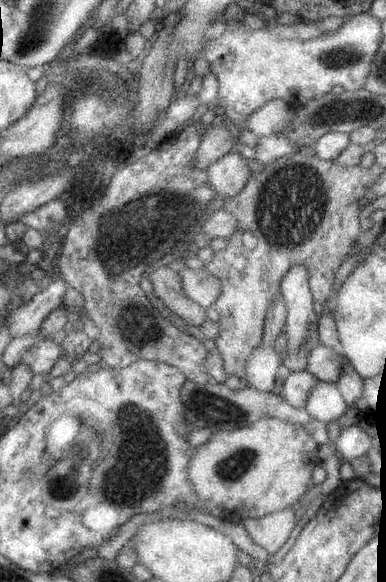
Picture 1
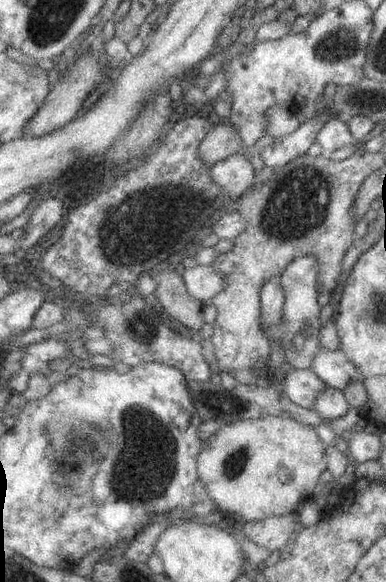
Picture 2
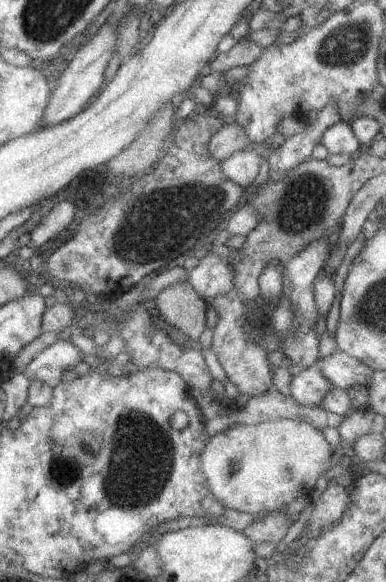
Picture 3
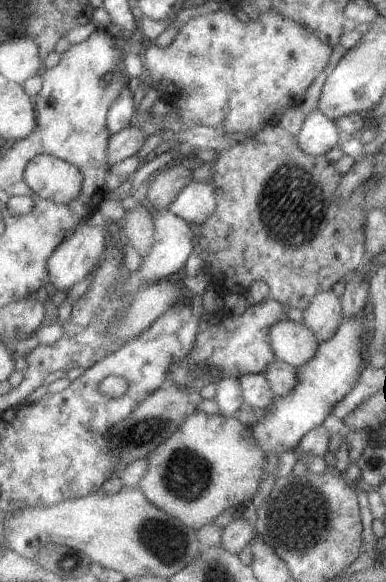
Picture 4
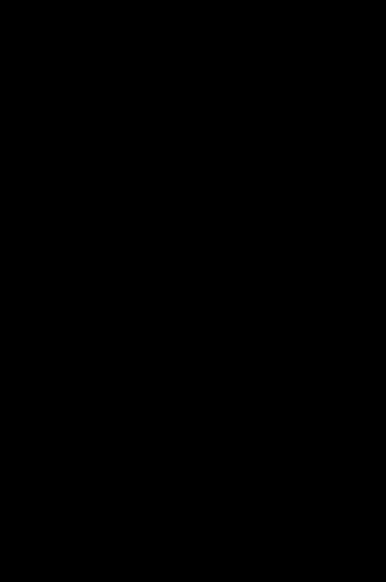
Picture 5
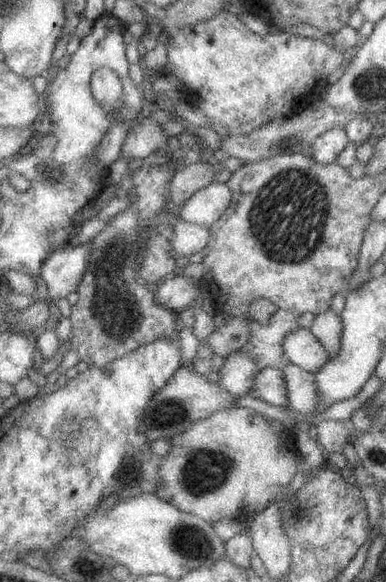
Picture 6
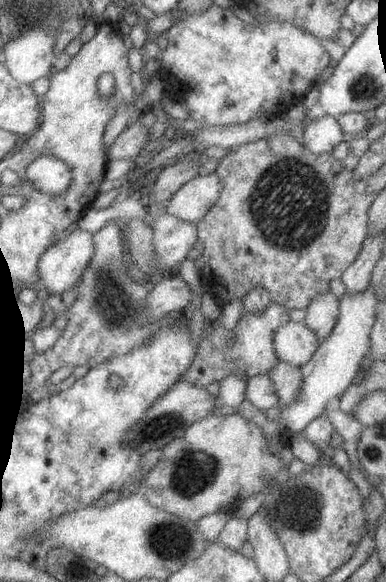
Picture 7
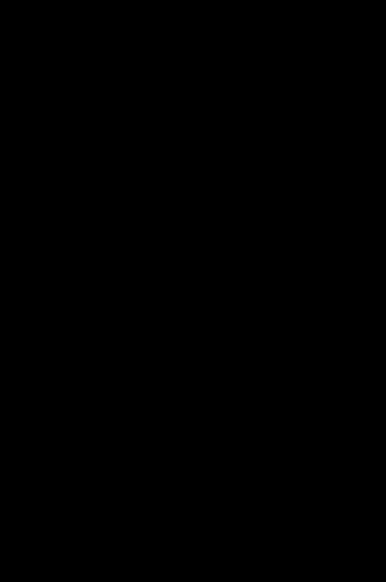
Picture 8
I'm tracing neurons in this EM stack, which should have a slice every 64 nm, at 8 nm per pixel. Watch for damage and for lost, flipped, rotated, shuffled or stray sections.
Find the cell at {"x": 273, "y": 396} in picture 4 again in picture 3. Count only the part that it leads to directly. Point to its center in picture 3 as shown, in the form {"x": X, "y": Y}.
{"x": 309, "y": 385}

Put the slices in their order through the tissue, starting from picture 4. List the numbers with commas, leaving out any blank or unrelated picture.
4, 7, 6, 1, 2, 3

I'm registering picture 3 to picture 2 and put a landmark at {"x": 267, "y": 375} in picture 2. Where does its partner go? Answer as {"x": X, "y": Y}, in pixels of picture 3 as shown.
{"x": 266, "y": 377}

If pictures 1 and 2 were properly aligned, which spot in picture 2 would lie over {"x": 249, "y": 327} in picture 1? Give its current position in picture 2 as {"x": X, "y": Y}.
{"x": 243, "y": 322}

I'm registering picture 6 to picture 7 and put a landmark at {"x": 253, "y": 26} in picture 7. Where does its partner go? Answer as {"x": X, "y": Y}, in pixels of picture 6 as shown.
{"x": 259, "y": 34}

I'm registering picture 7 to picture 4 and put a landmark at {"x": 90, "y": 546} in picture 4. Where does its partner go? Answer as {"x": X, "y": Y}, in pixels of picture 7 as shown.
{"x": 90, "y": 551}

